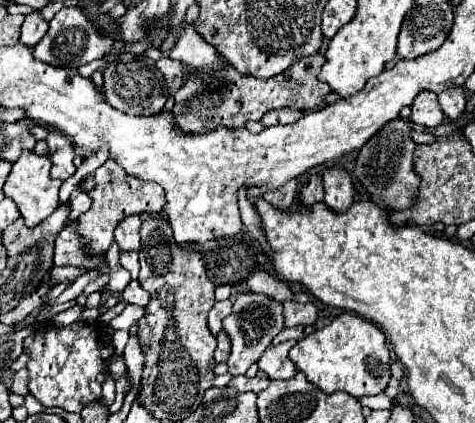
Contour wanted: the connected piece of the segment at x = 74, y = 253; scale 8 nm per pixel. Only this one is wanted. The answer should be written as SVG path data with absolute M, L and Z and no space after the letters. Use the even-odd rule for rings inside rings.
M77 223L67 225L55 240L55 266L97 267L103 257L89 257L83 249L83 239L77 235Z

